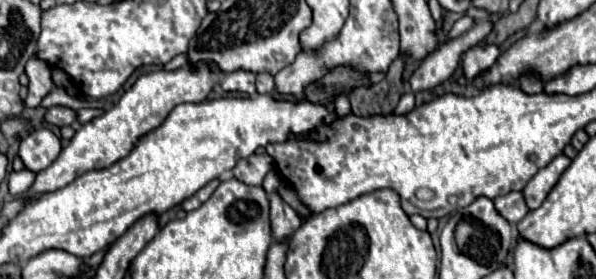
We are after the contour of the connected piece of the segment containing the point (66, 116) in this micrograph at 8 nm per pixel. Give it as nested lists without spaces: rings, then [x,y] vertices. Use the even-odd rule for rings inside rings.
[[[53,106],[51,110],[47,110],[45,120],[55,126],[73,126],[77,122],[77,112],[65,106]]]

